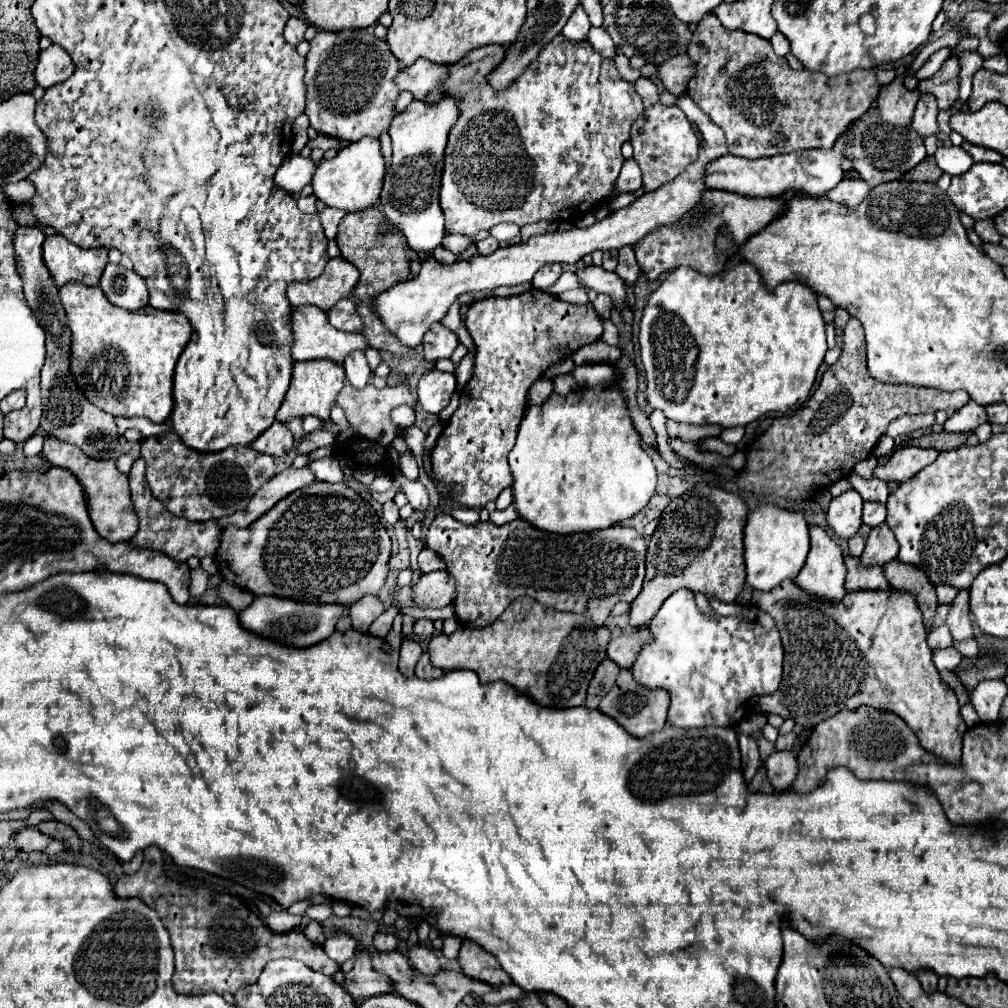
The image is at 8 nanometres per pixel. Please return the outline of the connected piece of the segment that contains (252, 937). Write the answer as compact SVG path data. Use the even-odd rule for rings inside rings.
M146 849L144 851L144 863L138 873L134 875L122 875L118 883L114 885L114 893L120 899L140 899L148 907L152 907L162 925L170 933L172 949L174 949L174 989L182 995L204 995L208 991L216 993L236 993L238 989L252 985L264 965L272 959L290 957L298 959L304 965L312 967L318 973L324 973L332 977L340 967L328 955L320 945L314 945L306 939L302 931L290 931L290 933L274 933L270 931L264 921L252 913L240 899L230 895L218 895L210 897L210 893L202 887L192 889L178 885L170 881L162 871L162 851L160 849ZM230 903L240 903L240 907L232 907Z

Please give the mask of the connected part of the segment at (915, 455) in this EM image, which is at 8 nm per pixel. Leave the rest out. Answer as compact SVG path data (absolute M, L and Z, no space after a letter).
M902 447L898 449L888 463L878 465L874 469L874 477L882 479L882 481L908 481L912 479L918 471L922 471L924 467L928 467L930 463L934 463L938 457L936 449L920 449L920 447Z

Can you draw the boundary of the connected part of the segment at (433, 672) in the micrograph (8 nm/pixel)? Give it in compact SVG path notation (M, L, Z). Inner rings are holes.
M424 653L420 657L420 661L416 665L416 677L420 677L420 679L438 679L438 677L442 677L442 671L436 669L436 667L432 667L428 653Z

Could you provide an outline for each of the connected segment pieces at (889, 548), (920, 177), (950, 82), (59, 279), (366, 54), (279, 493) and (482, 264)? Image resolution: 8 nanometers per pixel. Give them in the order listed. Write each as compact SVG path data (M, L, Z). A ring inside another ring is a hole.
M882 523L878 527L872 527L868 539L866 539L866 549L860 557L862 565L886 565L898 555L898 545L892 529L888 529L888 523Z
M926 157L918 167L908 171L902 179L906 179L906 181L932 181L932 183L936 183L940 179L940 175L942 175L942 171L938 169L934 157Z
M948 57L938 73L926 81L920 81L918 91L936 97L938 109L950 109L958 97L958 57Z
M48 235L44 241L44 261L58 287L70 281L98 285L108 265L108 249L80 249L62 235Z
M318 31L318 35L310 41L310 51L306 55L306 79L304 81L306 81L308 91L306 91L306 111L304 113L310 119L310 127L314 127L322 135L336 137L336 139L346 139L350 143L358 141L362 137L380 137L382 131L388 131L388 127L390 127L390 123L394 119L394 105L396 105L396 99L398 99L400 91L398 91L398 87L396 87L396 83L392 79L394 79L394 75L398 71L400 71L400 61L396 61L396 57L392 57L392 53L388 49L388 43L384 39L378 39L378 37L370 35L368 31L340 31L336 35L332 35L332 33L328 35L326 31Z
M308 467L302 469L284 469L280 475L274 475L268 483L262 485L260 491L256 491L252 495L252 501L248 503L248 509L228 515L228 517L220 517L218 527L224 529L228 525L236 525L236 527L248 527L250 523L254 523L258 517L262 517L266 511L272 509L272 505L276 505L280 499L284 499L286 495L290 495L296 489L302 489L310 483L314 483L314 473Z
M680 95L676 99L676 105L684 111L690 123L696 123L698 131L702 133L700 141L700 155L698 159L680 173L674 181L658 187L652 193L644 193L640 199L636 199L632 205L612 211L606 219L594 223L588 229L570 229L570 231L554 231L554 233L544 233L530 237L526 243L514 245L514 247L500 247L498 251L490 255L472 255L470 259L460 259L452 265L442 265L438 263L433 254L430 253L428 259L422 263L420 273L414 279L402 281L388 291L380 293L372 301L372 309L382 321L382 325L398 337L398 341L414 349L422 343L424 333L430 329L432 323L440 321L450 305L464 293L468 291L494 291L500 285L520 285L520 283L530 283L534 273L548 263L578 263L584 255L602 249L622 249L624 245L636 245L640 239L644 239L652 229L660 225L676 225L682 215L686 215L698 201L704 187L704 165L714 161L716 157L722 157L728 153L726 147L726 137L718 125L710 121L710 117L698 109L694 101L690 101L688 95Z

